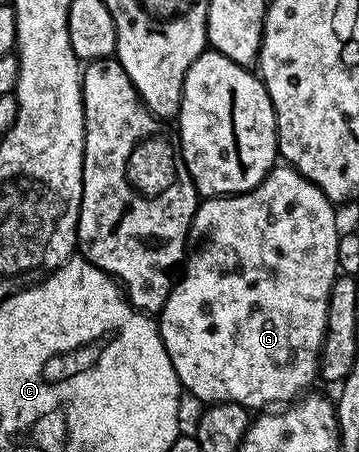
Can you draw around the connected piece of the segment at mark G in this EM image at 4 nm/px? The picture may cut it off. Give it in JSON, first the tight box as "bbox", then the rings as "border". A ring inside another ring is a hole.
{"bbox":[159,166,339,410],"border":[[[288,166],[270,168],[267,175],[259,182],[259,186],[255,186],[249,192],[239,192],[235,196],[214,196],[202,199],[198,203],[189,234],[190,237],[198,236],[202,240],[201,249],[194,256],[192,253],[188,257],[179,279],[174,283],[171,294],[159,313],[163,346],[171,358],[171,366],[175,366],[175,374],[179,378],[182,389],[188,395],[190,392],[195,399],[202,400],[200,403],[205,406],[219,402],[237,402],[239,406],[250,410],[256,410],[256,408],[265,410],[270,406],[281,406],[286,402],[292,402],[306,390],[312,389],[309,387],[312,386],[313,380],[318,379],[317,363],[321,357],[321,347],[325,337],[331,286],[339,275],[337,266],[339,227],[337,228],[337,216],[333,211],[335,211],[335,205],[327,198],[327,194],[323,194],[323,190],[315,186],[315,182],[311,182],[306,176]]]}

